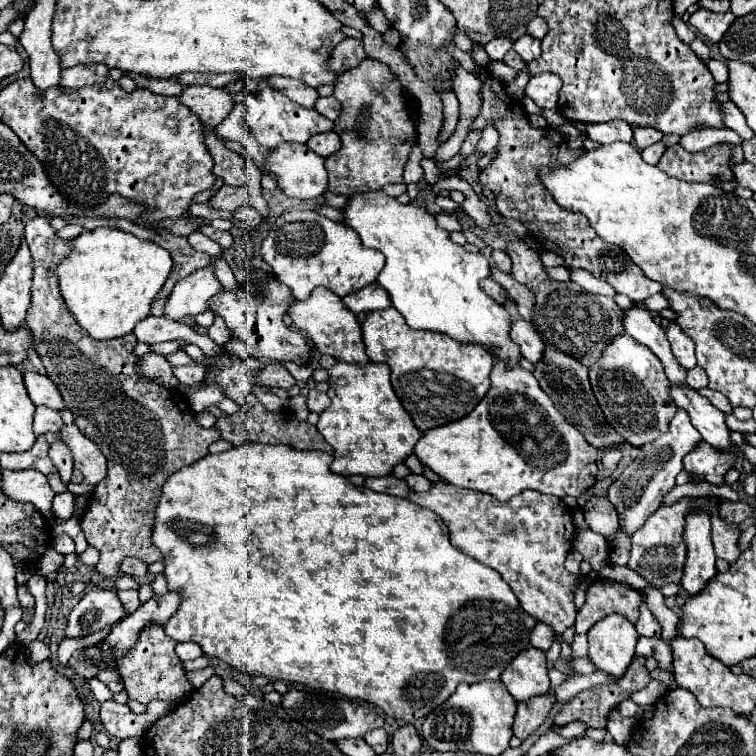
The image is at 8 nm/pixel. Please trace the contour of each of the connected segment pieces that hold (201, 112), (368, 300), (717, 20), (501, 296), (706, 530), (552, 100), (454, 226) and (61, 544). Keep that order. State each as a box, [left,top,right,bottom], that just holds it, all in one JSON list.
[[180,86,234,128],[342,284,390,314],[690,10,736,42],[480,278,508,304],[682,510,716,596],[526,74,562,108],[434,210,462,232],[54,534,74,556]]

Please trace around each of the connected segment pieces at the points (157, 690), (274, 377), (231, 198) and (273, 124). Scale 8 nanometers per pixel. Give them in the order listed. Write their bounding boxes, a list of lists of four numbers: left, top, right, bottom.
[[118,626,192,704],[258,364,296,388],[208,186,248,212],[244,80,332,150]]

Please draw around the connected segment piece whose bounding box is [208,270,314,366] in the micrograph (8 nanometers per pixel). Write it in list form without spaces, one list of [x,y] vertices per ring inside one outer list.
[[[252,270],[246,282],[238,284],[236,290],[220,290],[214,298],[210,298],[208,308],[224,318],[230,334],[242,340],[254,358],[308,366],[314,358],[314,350],[308,346],[308,340],[300,332],[284,324],[284,314],[288,314],[288,306],[294,302],[296,298],[290,294],[288,286],[282,286],[272,274],[264,270]]]

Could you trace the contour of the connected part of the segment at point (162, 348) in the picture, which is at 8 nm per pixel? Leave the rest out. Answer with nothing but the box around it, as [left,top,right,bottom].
[152,340,182,358]

